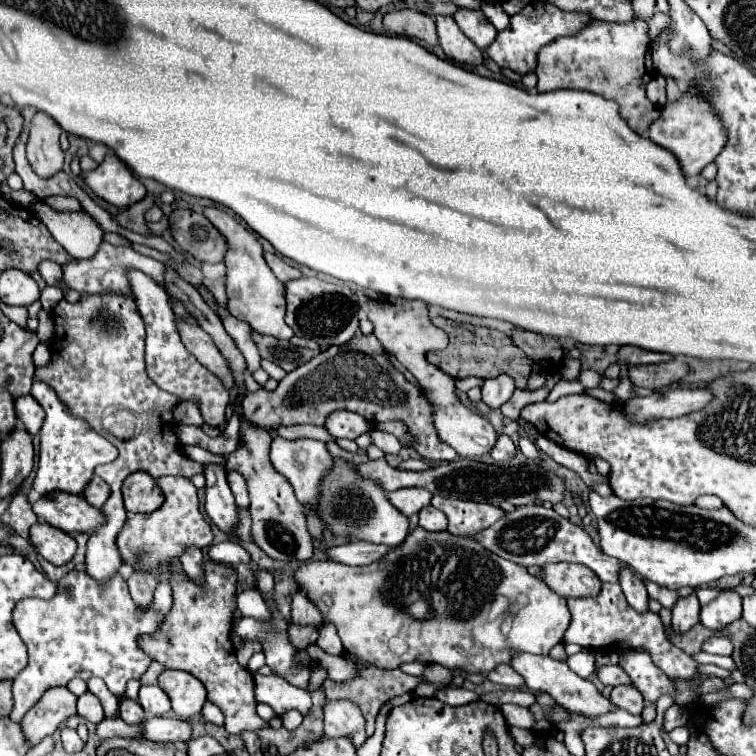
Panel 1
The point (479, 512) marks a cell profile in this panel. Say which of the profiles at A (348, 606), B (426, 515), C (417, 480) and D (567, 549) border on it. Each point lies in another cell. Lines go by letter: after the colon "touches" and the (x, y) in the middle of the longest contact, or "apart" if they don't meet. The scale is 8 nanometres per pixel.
A: touches (456, 534)
B: touches (441, 512)
C: touches (465, 499)
D: touches (488, 526)

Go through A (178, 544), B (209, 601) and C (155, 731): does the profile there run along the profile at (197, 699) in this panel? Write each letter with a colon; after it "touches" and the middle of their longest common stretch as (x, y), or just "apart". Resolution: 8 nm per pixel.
A: apart
B: touches (193, 676)
C: touches (182, 718)

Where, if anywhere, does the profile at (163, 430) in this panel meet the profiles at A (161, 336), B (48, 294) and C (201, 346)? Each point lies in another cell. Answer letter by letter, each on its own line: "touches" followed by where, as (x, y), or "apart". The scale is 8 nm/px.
A: touches (144, 356)
B: touches (55, 305)
C: apart

